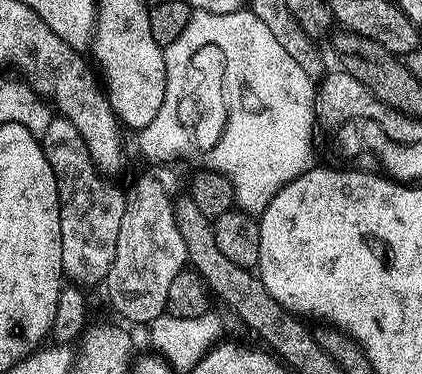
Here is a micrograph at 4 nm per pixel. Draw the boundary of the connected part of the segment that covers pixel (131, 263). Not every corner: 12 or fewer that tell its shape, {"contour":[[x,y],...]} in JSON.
{"contour":[[162,182],[129,188],[105,289],[128,325],[188,267]]}

